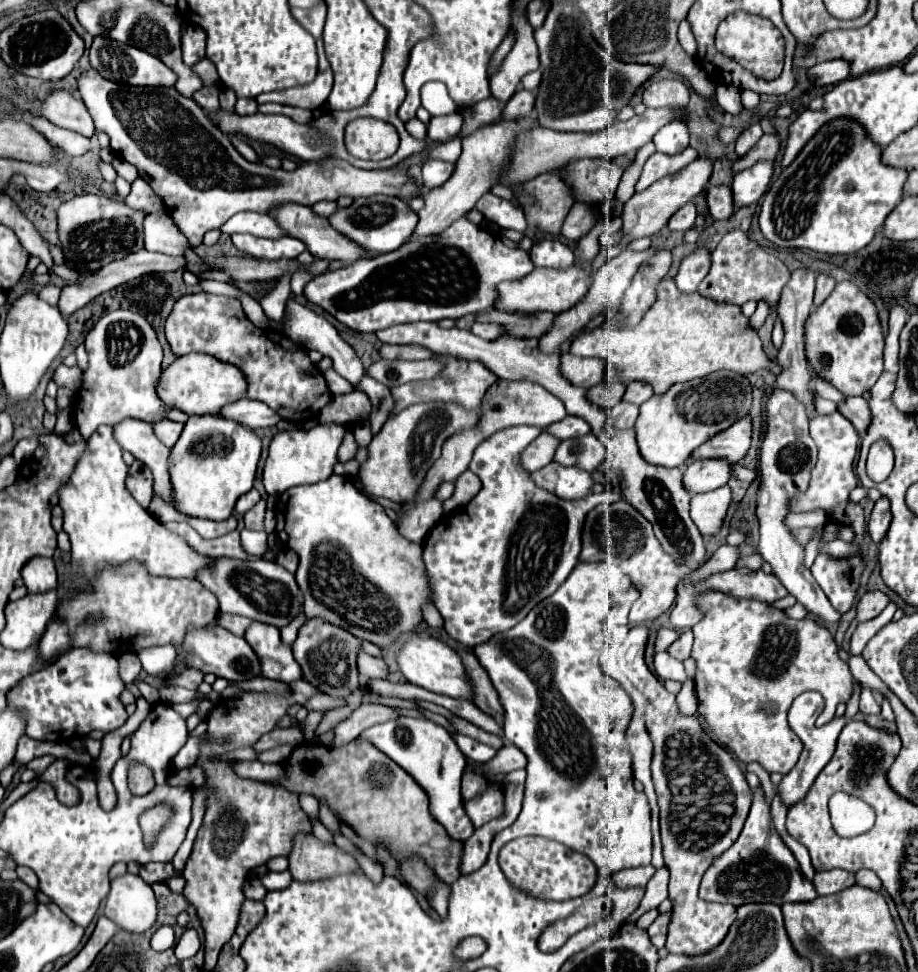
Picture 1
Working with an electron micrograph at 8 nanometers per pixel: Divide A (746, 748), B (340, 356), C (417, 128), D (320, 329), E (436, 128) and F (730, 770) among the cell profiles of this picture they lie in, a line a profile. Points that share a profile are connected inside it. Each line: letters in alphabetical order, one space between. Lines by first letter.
A
B D
C
E
F

